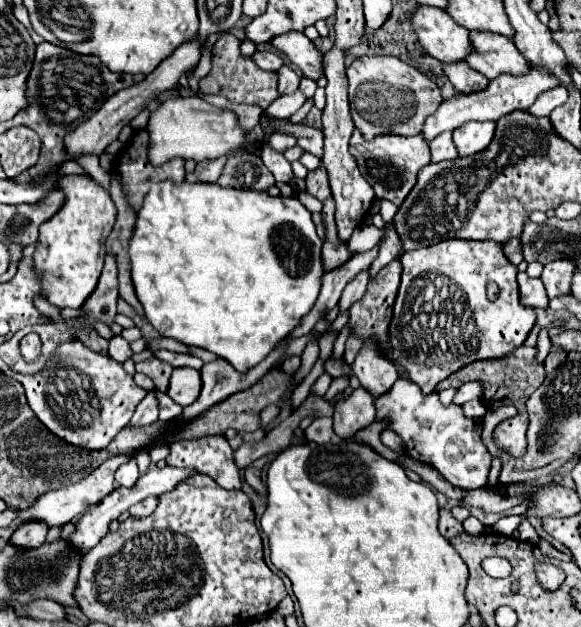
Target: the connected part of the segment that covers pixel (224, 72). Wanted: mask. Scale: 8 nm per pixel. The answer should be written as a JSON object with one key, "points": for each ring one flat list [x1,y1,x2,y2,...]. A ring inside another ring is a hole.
{"points":[[220,32,218,42,212,48,212,70,206,78,200,80,200,94,220,94,234,104,256,104,262,110,268,108,278,98,278,76,276,72,266,72,258,68,252,58,244,58,240,54,240,40,230,32]]}

